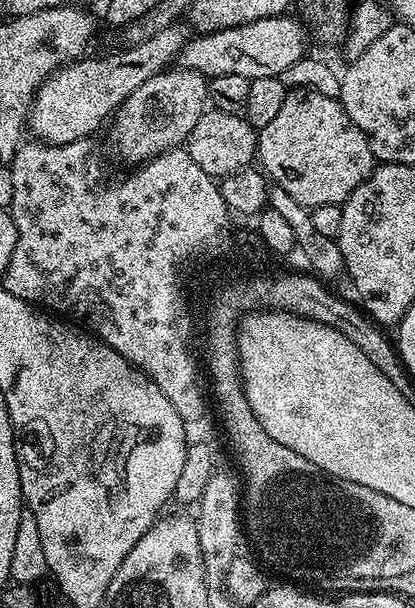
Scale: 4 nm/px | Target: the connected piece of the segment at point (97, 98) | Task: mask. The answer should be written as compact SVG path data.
M183 25L162 28L150 40L137 46L128 46L117 54L105 58L85 56L75 62L61 66L56 73L41 84L28 110L27 129L33 139L49 142L55 146L65 146L83 138L92 138L100 125L107 123L115 115L120 105L150 76L161 74L179 59L184 49L186 36Z

